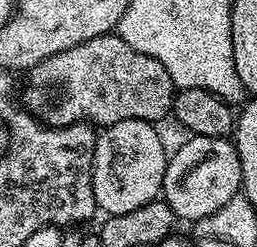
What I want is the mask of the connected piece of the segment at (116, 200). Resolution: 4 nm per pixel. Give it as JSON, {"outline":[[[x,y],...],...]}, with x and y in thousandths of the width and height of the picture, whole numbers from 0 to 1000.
{"outline":[[[471,490],[416,506],[377,543],[366,575],[366,656],[358,660],[358,757],[366,822],[401,866],[521,854],[560,822],[603,810],[630,777],[630,729],[646,704],[654,603],[630,591],[630,555],[603,510],[576,490]]]}

